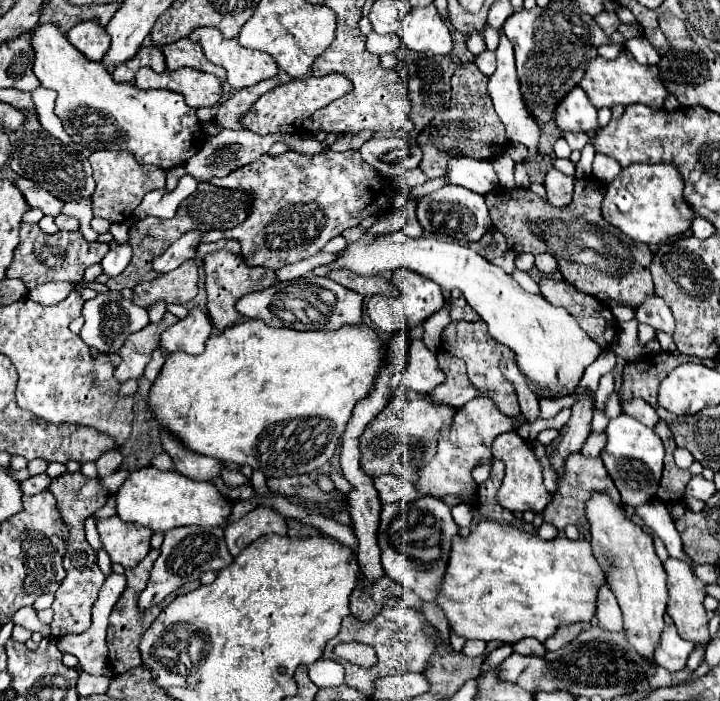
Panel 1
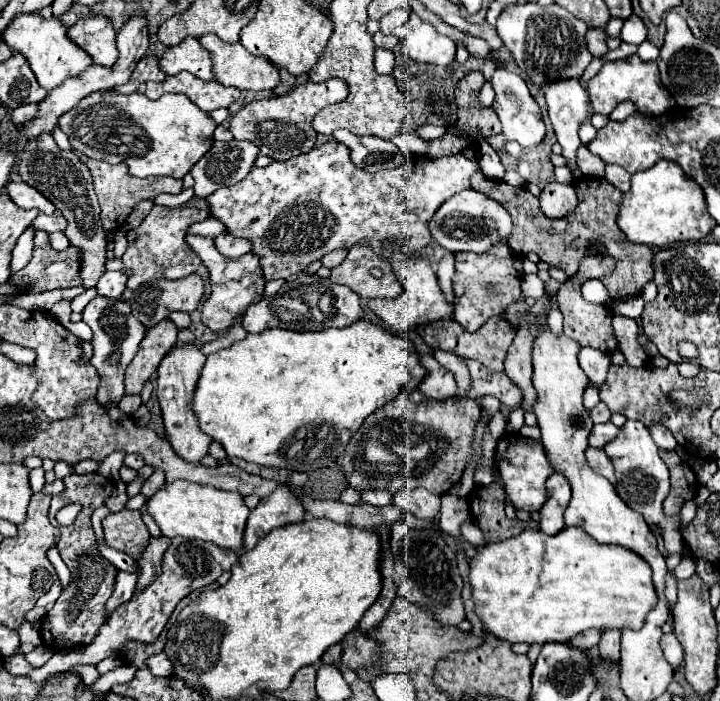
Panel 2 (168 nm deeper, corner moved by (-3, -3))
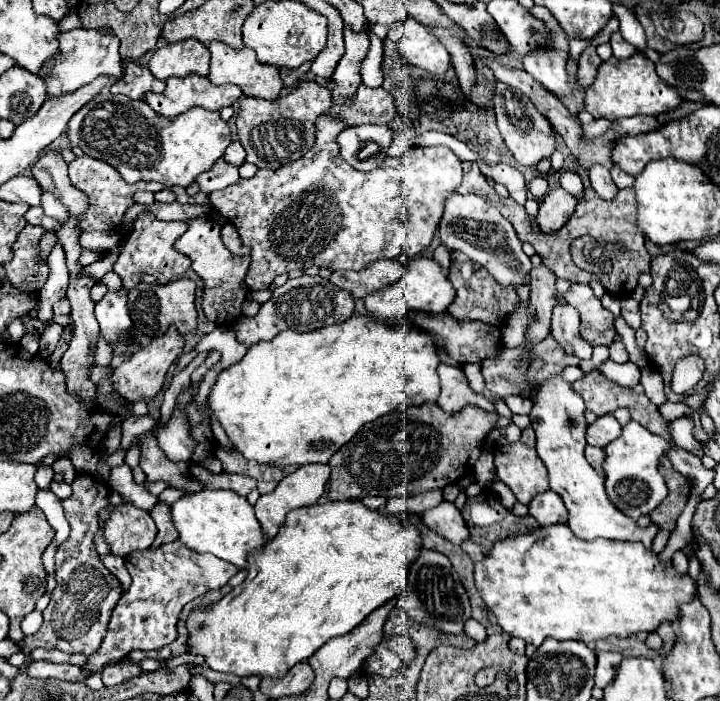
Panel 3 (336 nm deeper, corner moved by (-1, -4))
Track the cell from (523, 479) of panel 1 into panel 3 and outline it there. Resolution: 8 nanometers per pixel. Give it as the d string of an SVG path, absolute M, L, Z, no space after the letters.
M523 429L519 441L501 445L495 451L497 479L503 481L519 503L529 505L531 499L549 489L547 469L535 451L535 431Z

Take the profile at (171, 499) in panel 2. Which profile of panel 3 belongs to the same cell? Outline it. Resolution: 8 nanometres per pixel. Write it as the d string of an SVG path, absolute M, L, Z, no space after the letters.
M203 489L187 493L171 505L171 521L179 533L179 541L199 553L211 553L223 561L247 569L247 553L265 545L259 521L247 497L229 489Z

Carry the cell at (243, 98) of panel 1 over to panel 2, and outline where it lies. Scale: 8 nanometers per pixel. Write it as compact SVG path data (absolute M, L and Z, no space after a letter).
M281 70L281 82L279 82L279 86L273 92L283 96L283 94L287 94L295 86L295 82L297 82L297 78L293 74L289 74L287 70Z

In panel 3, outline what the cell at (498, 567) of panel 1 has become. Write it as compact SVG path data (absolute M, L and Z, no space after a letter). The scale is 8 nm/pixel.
M567 523L537 529L527 535L513 535L495 543L489 555L475 563L475 585L487 609L495 615L497 625L511 637L521 637L535 647L545 637L591 643L609 635L629 637L641 631L657 631L663 621L673 623L679 617L679 605L687 603L695 593L695 583L689 575L679 575L673 567L663 567L655 553L645 551L643 543L583 541L573 535Z

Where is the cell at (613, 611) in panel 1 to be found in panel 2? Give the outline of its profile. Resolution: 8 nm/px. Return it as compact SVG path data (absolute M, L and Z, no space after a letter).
M605 630L599 642L599 656L605 662L619 662L619 638L621 630Z

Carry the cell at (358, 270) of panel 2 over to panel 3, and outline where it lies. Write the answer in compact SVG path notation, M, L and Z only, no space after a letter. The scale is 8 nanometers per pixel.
M397 259L389 261L373 261L363 271L335 271L329 281L339 289L347 289L355 299L363 299L367 293L381 291L403 277L405 269Z

